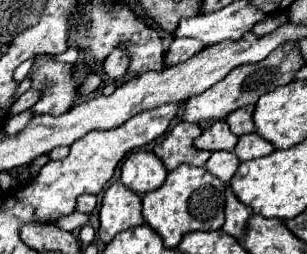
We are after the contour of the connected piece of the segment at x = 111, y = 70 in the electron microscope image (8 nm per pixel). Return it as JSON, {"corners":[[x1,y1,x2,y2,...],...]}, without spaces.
{"corners":[[117,48,117,52,111,52,111,56,103,62,103,72,105,72,113,82,117,82,117,80,121,80,121,78,125,76,127,64,129,64,127,54,125,54,121,48]]}

